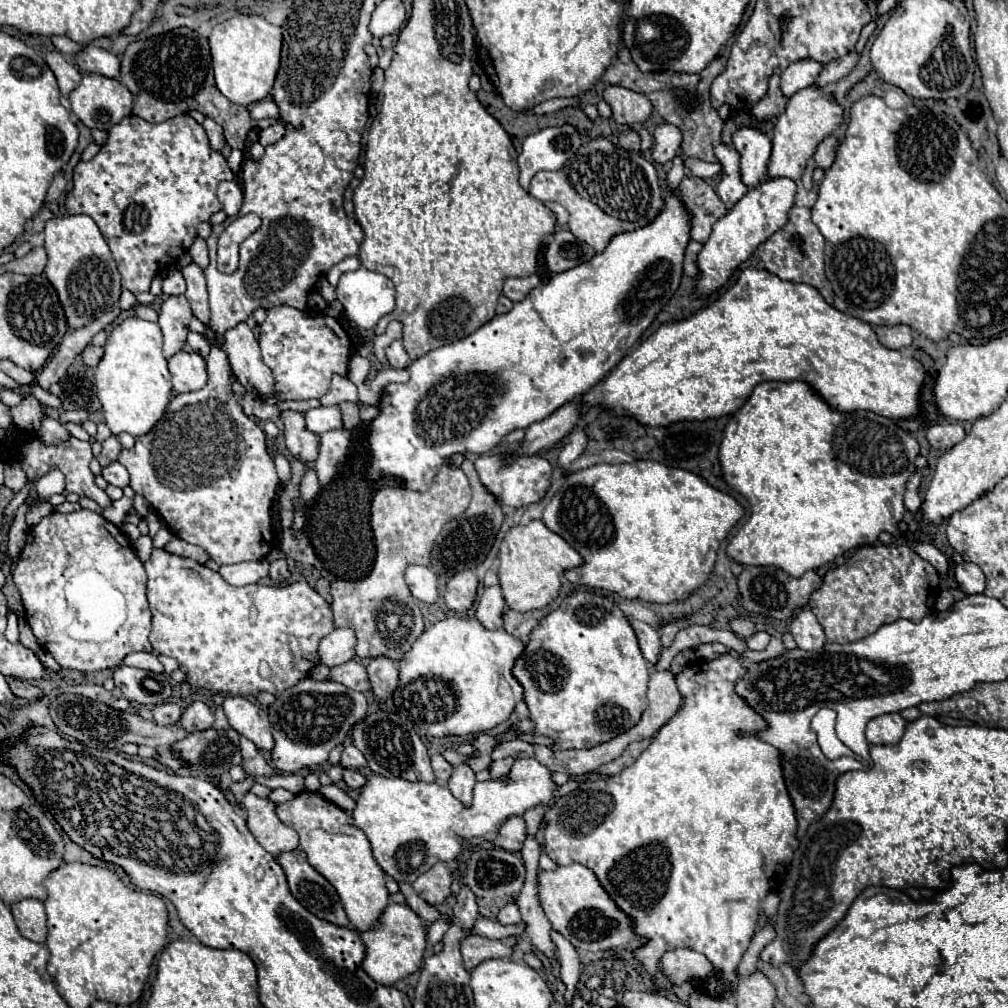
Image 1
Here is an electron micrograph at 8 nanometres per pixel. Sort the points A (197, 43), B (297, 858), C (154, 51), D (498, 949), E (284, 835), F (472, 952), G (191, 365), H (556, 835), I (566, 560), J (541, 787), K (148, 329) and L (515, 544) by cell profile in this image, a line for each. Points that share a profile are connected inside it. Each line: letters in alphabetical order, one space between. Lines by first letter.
A C
B
D F
E
G
H
I L
J
K

